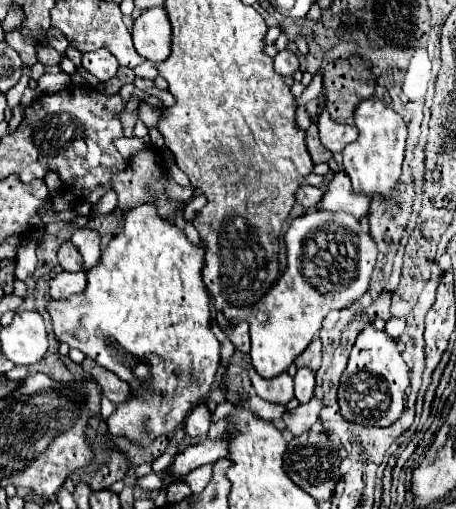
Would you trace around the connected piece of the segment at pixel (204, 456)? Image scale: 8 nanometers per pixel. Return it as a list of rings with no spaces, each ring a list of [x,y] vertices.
[[[220,437],[216,441],[202,439],[200,443],[188,445],[182,451],[178,451],[174,461],[166,467],[166,473],[170,473],[172,477],[184,477],[200,465],[224,459],[224,455],[226,455],[226,437]]]

